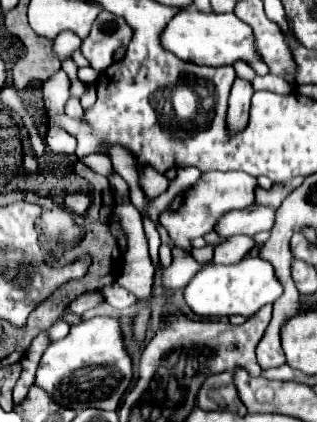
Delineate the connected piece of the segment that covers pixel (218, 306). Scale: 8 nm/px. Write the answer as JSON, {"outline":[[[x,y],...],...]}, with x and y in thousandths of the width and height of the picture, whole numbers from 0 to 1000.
{"outline":[[[767,609],[729,628],[653,628],[634,637],[584,680],[584,713],[634,751],[722,751],[767,746],[792,751],[830,723],[861,718],[886,704],[893,675],[868,656],[868,637],[823,609]]]}

